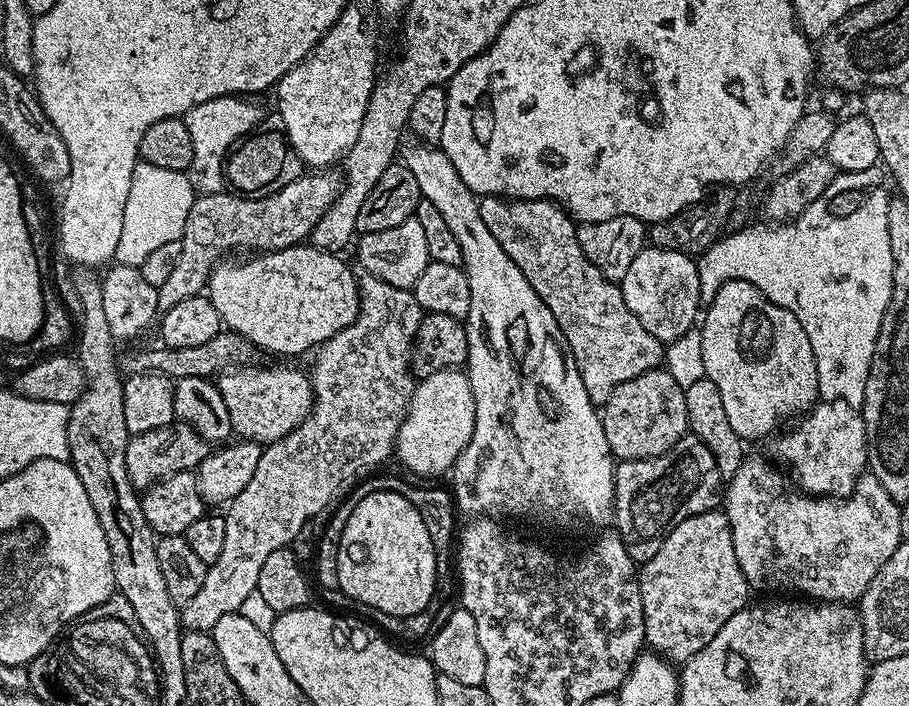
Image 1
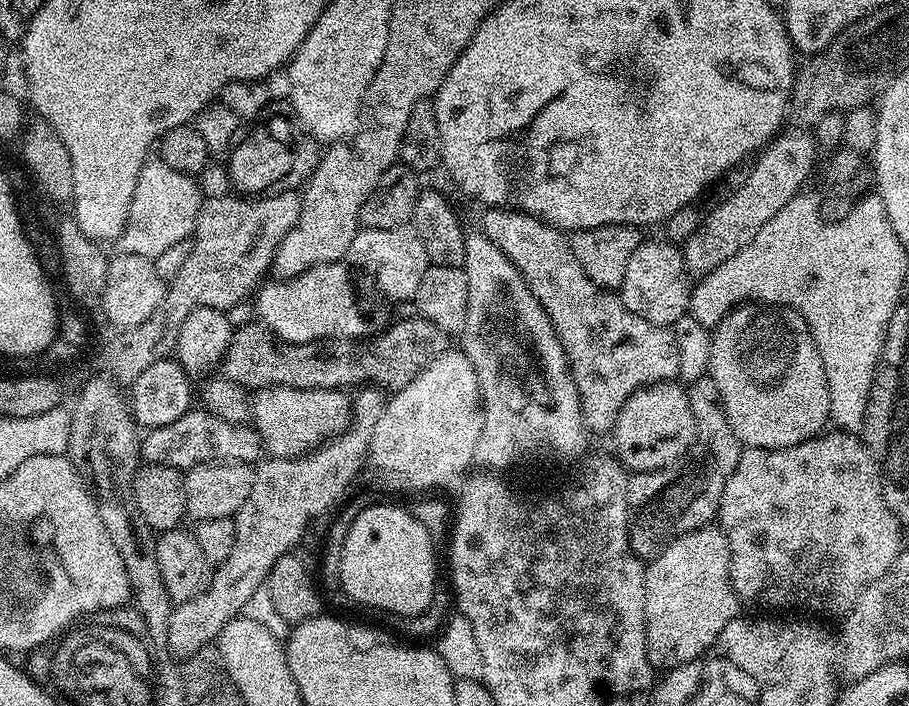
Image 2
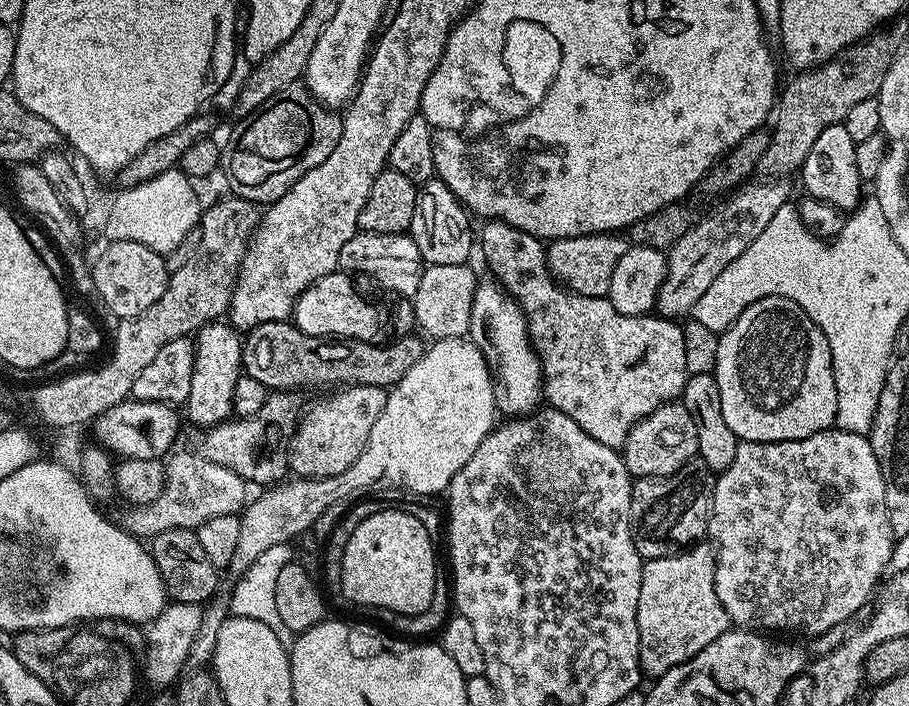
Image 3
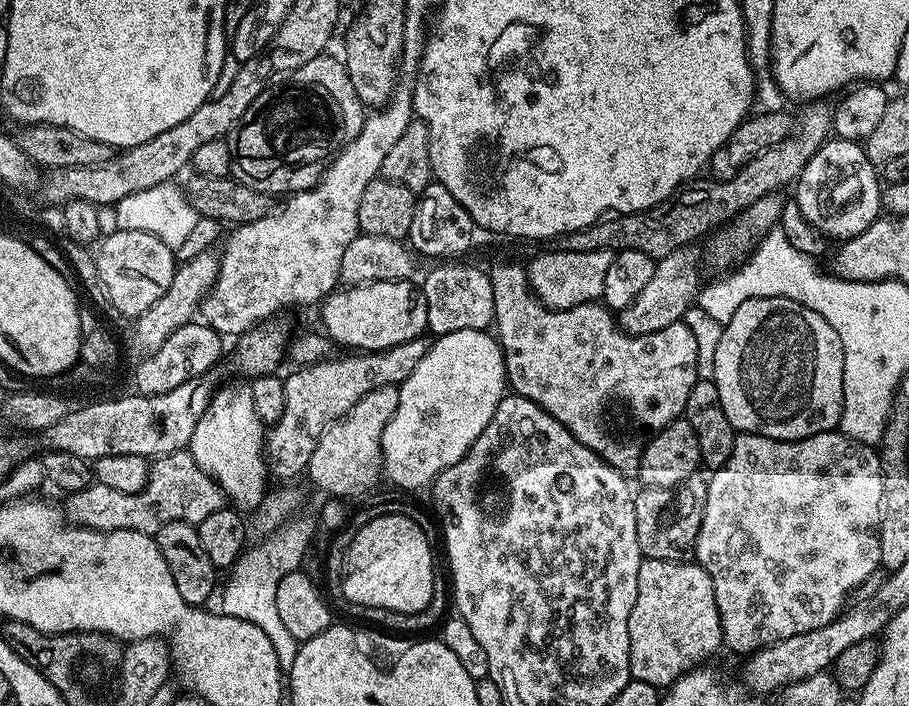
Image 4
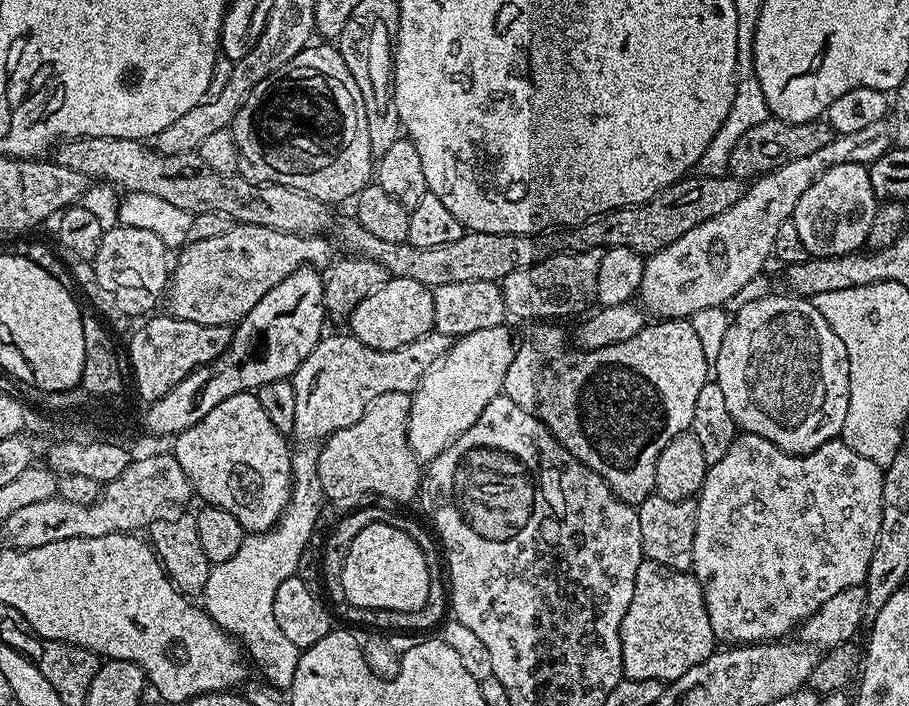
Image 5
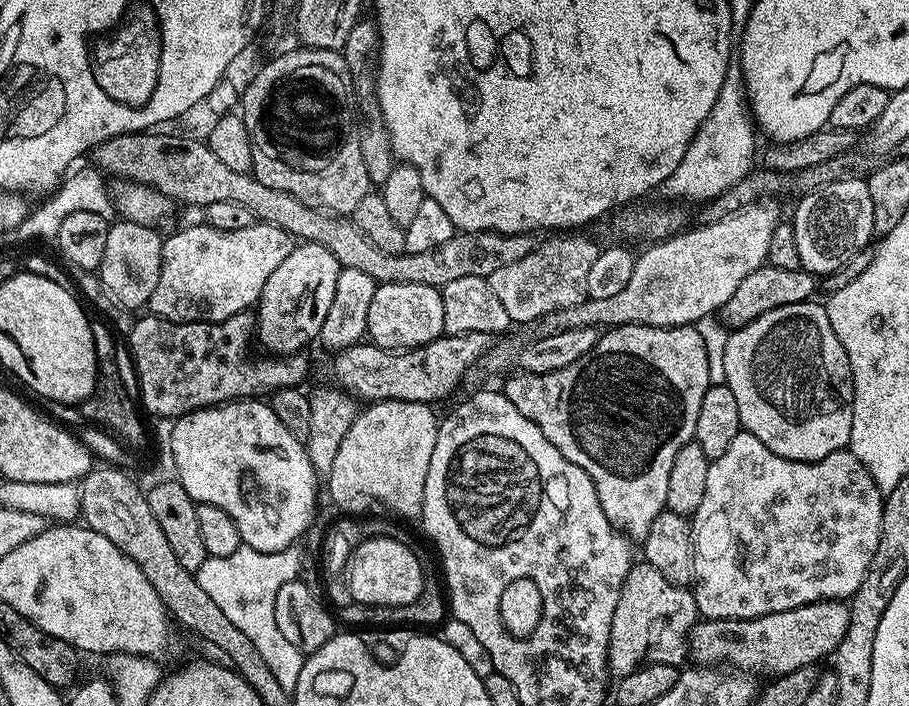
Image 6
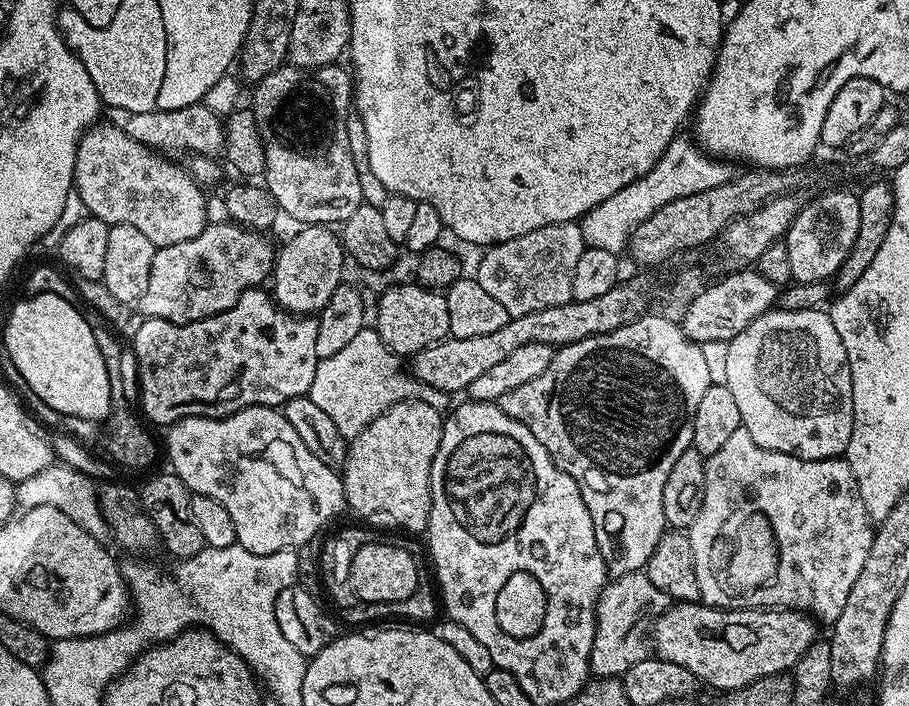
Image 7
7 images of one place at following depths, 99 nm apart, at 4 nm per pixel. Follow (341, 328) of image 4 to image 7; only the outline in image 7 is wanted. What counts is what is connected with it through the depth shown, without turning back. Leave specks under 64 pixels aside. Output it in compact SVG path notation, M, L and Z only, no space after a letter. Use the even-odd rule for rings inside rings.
M420 282L396 284L386 289L376 304L376 333L384 345L401 358L411 358L431 344L445 339L449 326L450 310L446 310L446 295Z

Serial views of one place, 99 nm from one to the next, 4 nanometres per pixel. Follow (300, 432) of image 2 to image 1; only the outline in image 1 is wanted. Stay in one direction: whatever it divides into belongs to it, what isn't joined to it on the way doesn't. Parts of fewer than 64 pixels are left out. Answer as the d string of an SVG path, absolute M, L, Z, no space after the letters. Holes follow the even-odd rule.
M229 368L219 373L218 385L222 394L222 402L226 402L226 410L230 413L230 426L240 440L253 440L258 445L267 446L278 442L286 434L294 431L307 418L312 410L312 382L296 368Z

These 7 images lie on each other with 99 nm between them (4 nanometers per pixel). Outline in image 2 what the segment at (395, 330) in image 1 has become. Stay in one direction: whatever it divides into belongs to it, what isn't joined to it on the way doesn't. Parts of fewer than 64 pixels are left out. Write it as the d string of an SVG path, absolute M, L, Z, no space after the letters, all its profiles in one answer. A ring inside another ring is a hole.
M364 386L357 392L360 393L351 397L352 422L346 431L302 456L268 458L255 469L250 495L232 517L234 550L230 550L230 558L213 571L210 586L198 598L190 598L172 609L168 651L173 657L186 658L213 643L220 631L243 613L246 602L254 598L259 588L265 587L274 562L295 549L292 547L303 538L308 523L322 515L351 486L360 467L365 467L371 429L384 413L386 396L375 386Z

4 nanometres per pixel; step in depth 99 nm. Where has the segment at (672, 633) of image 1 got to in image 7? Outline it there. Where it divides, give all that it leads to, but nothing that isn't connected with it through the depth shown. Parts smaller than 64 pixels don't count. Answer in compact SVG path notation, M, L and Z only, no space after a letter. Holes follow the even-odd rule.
M641 570L634 574L626 574L609 579L605 584L602 594L596 603L596 633L594 634L594 646L590 650L591 675L596 678L620 678L634 662L642 662L650 655L650 633L653 624L670 607L670 601L654 582L650 582L647 571Z

